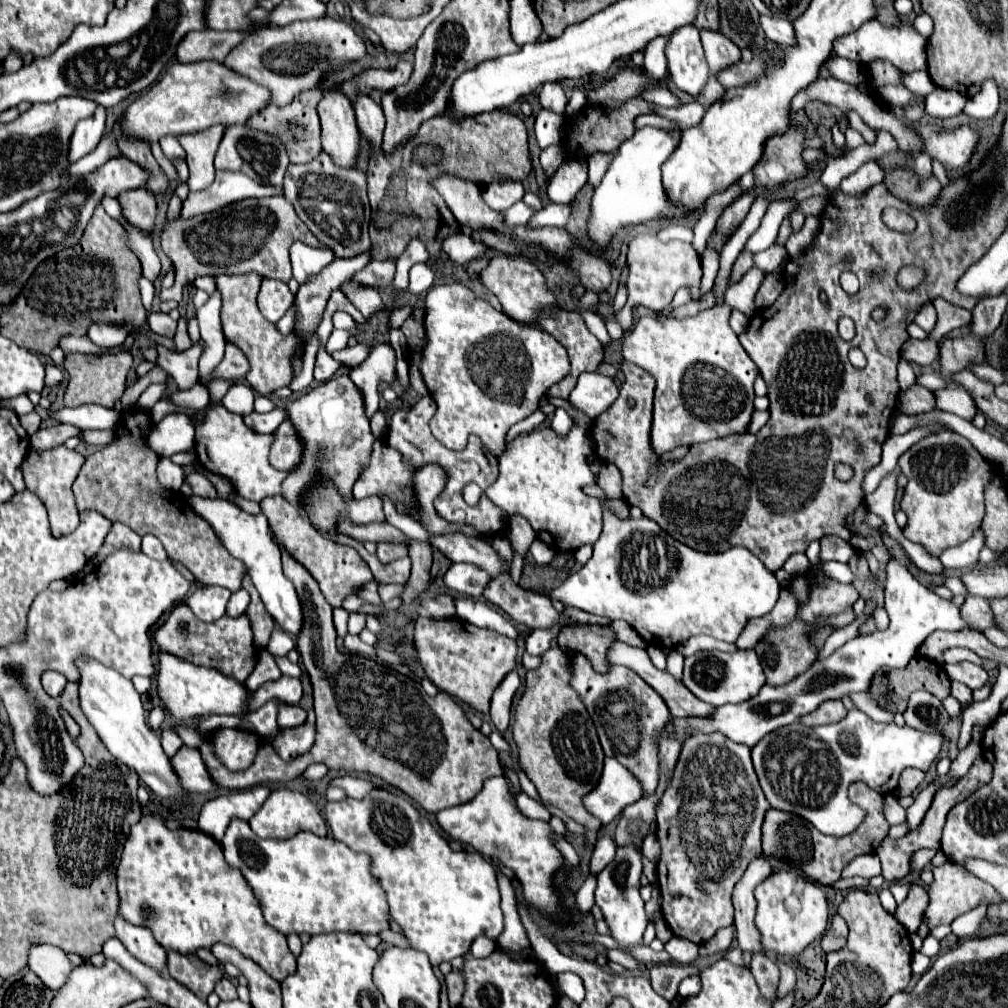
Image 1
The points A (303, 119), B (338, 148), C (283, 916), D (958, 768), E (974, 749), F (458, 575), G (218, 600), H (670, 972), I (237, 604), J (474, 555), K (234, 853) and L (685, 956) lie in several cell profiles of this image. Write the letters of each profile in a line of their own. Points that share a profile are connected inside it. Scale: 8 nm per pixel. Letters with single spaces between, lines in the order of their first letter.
A
B
C K
D E
F
G
H
I
J
L

